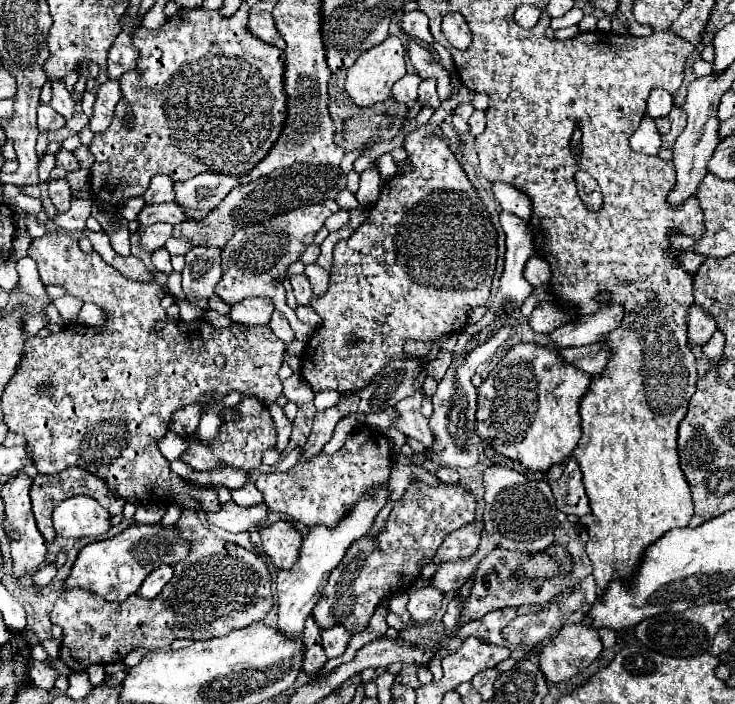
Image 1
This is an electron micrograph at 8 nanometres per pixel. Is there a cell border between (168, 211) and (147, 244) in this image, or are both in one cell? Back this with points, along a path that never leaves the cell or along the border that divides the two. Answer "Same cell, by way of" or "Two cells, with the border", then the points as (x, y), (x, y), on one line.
Two cells, with the border (138, 223), (145, 224), (146, 226), (155, 223), (168, 223), (174, 225)

